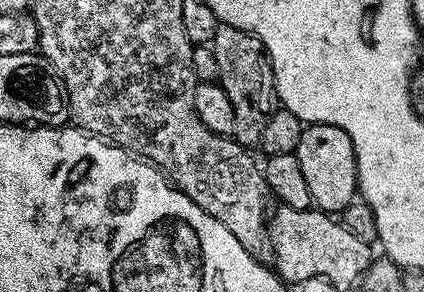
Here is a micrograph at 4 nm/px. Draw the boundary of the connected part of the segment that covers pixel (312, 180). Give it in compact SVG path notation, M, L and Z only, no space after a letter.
M327 123L303 126L296 154L308 185L308 193L312 193L312 204L317 210L339 213L353 201L354 195L356 199L359 194L358 166L354 146L344 129Z

